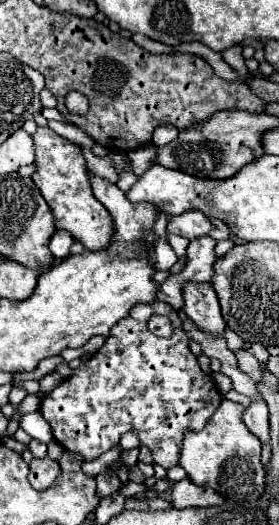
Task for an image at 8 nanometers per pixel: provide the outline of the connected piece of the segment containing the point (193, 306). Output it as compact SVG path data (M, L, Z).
M189 285L189 289L185 289L183 311L197 327L203 329L203 333L225 335L225 321L211 285Z

